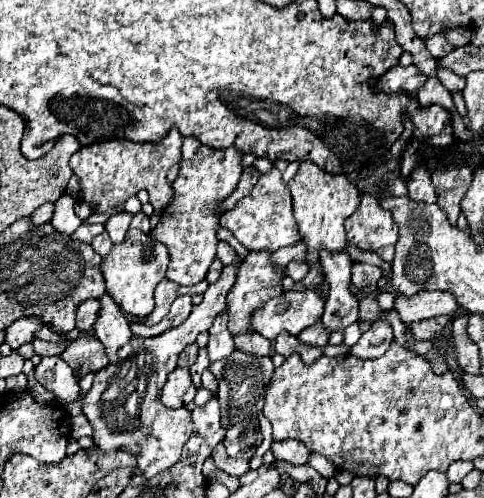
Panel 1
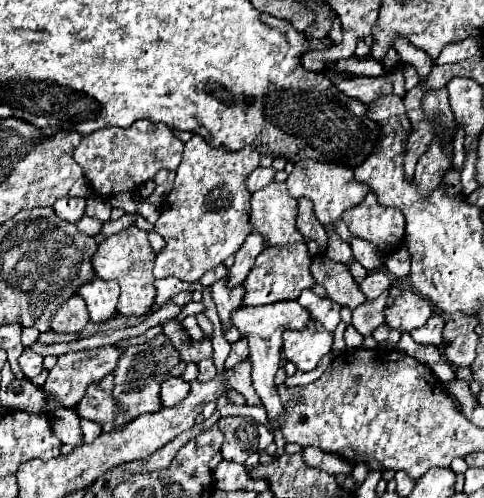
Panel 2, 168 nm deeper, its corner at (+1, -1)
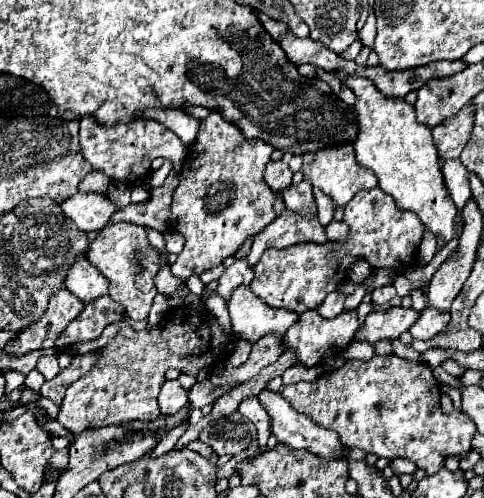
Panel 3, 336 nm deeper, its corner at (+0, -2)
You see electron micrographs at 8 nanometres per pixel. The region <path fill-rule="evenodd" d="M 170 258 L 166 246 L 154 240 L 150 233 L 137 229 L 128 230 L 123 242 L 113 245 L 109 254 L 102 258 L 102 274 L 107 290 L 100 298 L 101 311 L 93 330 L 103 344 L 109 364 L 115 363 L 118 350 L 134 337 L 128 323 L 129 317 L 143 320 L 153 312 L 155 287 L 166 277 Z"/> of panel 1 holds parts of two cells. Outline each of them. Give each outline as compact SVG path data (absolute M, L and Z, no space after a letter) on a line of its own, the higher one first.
M128 230L123 242L113 245L109 254L102 258L102 274L106 283L106 293L113 298L123 313L140 320L149 316L155 308L154 291L162 278L166 277L171 255L161 242L153 239L150 233L141 230Z
M105 293L100 301L101 311L93 330L103 344L109 364L112 364L118 359L118 350L126 346L134 335L128 323L129 316L123 313L113 298Z

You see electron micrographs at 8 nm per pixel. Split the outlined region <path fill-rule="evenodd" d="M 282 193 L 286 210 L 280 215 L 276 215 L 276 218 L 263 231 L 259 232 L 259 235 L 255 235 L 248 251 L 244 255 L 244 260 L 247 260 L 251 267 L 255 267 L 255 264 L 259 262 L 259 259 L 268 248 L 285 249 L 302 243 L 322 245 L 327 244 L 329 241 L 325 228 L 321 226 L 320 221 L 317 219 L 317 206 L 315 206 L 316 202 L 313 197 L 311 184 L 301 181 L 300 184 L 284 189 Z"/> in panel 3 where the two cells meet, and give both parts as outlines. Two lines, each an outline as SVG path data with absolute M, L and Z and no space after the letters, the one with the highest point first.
M301 181L300 184L289 186L282 191L285 207L295 215L313 217L317 213L315 198L311 184Z
M284 210L259 235L255 235L244 260L247 260L249 266L255 267L268 248L285 249L302 243L327 244L329 237L317 218L317 214L308 218Z

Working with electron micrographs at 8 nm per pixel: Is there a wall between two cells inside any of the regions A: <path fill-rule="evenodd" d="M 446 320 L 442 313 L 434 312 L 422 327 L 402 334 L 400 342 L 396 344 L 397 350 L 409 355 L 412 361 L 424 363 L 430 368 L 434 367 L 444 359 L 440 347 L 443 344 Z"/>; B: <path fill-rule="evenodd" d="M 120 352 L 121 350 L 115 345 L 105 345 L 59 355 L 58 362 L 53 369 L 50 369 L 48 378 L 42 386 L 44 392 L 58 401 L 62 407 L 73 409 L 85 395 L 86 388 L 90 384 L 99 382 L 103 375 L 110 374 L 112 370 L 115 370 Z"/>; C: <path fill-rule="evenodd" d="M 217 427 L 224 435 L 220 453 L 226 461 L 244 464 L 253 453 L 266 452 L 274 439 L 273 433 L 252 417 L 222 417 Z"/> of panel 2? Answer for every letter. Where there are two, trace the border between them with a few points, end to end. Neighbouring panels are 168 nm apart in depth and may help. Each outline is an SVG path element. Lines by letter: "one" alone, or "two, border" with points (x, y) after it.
A: two, border (409, 332), (417, 342), (422, 344), (430, 343), (439, 347)
B: one
C: one

